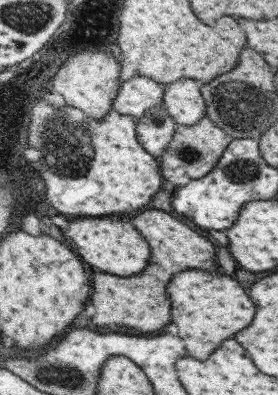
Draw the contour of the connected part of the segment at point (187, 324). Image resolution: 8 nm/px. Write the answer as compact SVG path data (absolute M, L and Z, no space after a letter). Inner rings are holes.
M218 268L181 271L173 275L166 289L170 297L172 329L183 340L188 355L195 359L209 358L224 339L233 337L255 317L255 305L245 289L233 276Z

